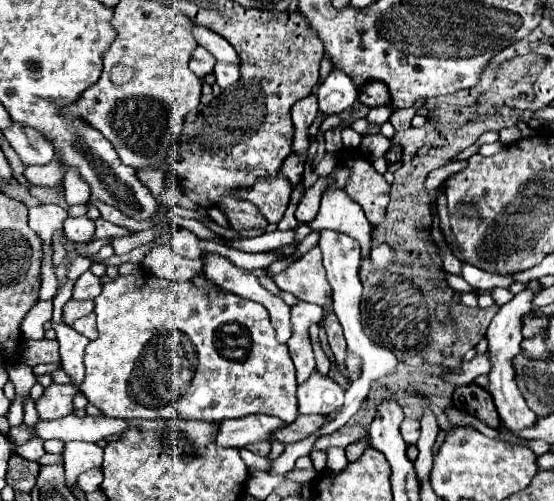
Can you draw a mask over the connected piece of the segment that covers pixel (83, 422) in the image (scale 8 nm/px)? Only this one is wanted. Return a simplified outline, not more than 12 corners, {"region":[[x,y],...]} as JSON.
{"region":[[111,417],[39,421],[41,439],[99,441],[119,435],[127,421]]}

